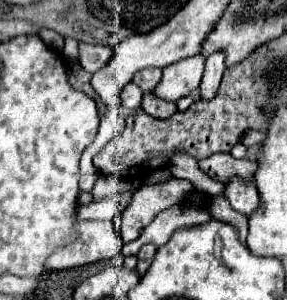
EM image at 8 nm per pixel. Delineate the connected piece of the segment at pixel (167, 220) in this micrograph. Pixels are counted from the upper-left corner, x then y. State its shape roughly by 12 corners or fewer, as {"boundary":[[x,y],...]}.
{"boundary":[[185,206],[163,210],[137,240],[123,246],[123,256],[139,252],[139,244],[165,244],[179,228],[211,220],[207,208]]}

